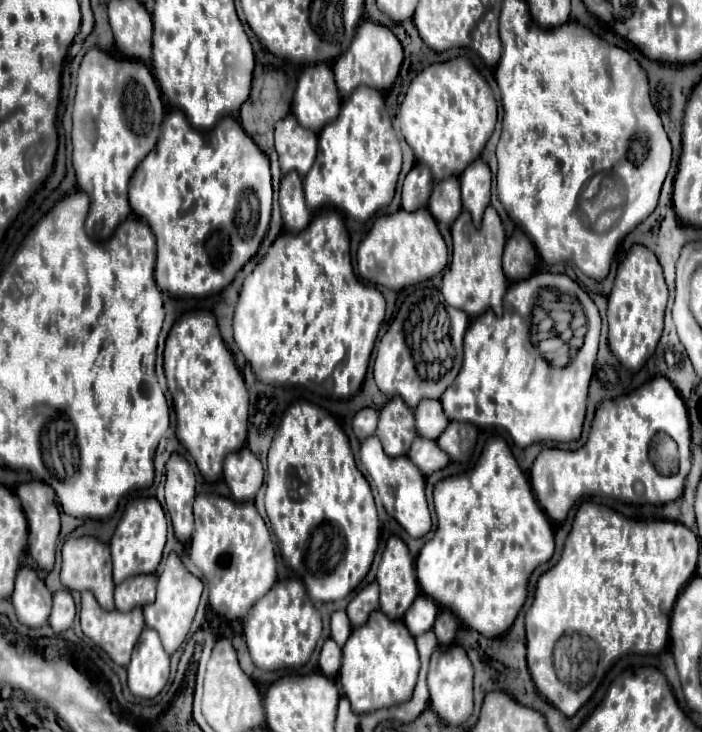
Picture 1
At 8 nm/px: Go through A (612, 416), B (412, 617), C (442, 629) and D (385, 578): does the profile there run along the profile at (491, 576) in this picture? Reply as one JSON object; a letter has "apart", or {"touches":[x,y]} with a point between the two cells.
{"A":{"touches":[536,498]},"B":{"touches":[431,599]},"C":{"touches":[452,613]},"D":{"touches":[416,576]}}

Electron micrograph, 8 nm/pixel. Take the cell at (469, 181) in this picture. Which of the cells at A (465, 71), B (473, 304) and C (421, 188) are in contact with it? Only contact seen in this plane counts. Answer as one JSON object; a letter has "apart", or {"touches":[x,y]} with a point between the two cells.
{"A":{"touches":[467,166]},"B":{"touches":[471,217]},"C":"apart"}

